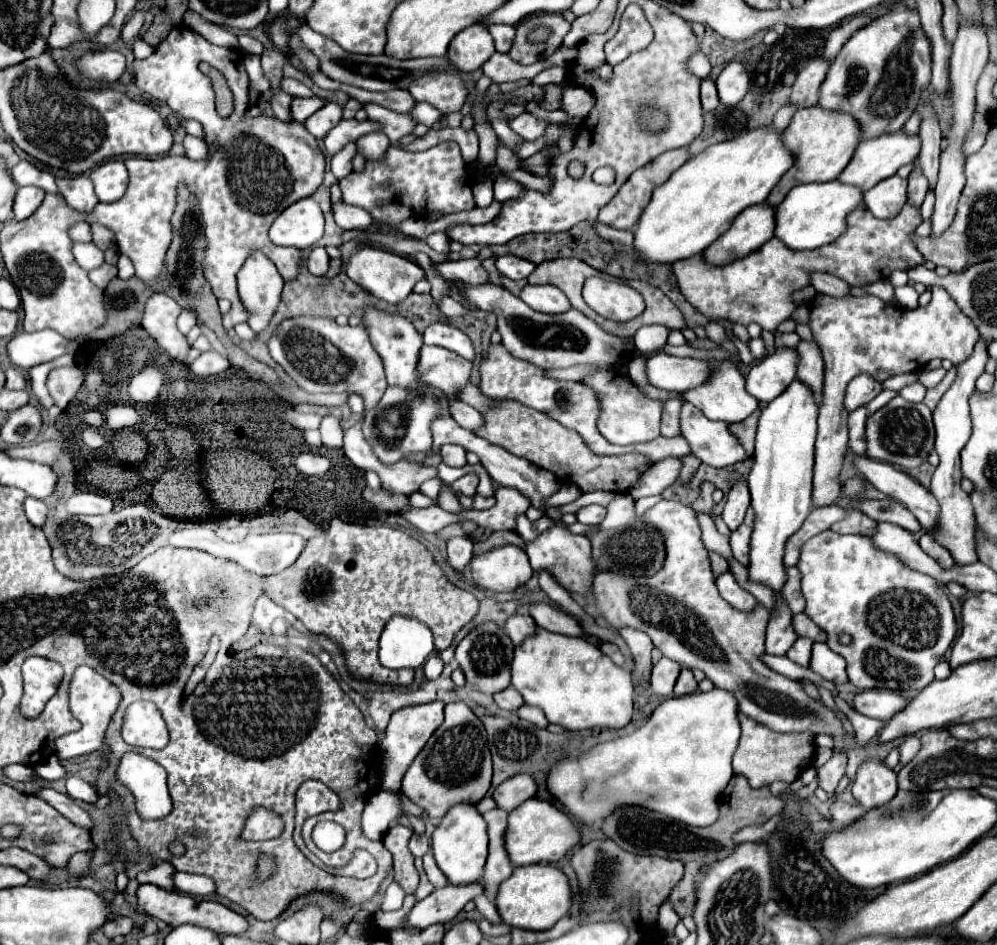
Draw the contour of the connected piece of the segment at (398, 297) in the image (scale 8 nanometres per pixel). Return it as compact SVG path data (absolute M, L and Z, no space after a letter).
M362 247L358 249L346 263L346 273L348 277L360 285L364 291L368 291L370 295L386 301L386 303L402 303L414 289L414 285L426 277L424 269L410 261L408 257L396 255L392 251L382 251L382 249L374 249L374 247Z

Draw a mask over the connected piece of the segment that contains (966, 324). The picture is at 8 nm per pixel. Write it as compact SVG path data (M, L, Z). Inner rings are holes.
M932 287L936 293L926 307L908 311L892 307L874 295L864 297L826 297L816 295L816 307L810 311L810 329L824 357L824 399L818 415L816 437L816 465L814 465L814 493L812 505L832 505L840 497L840 469L848 445L844 407L844 393L852 377L868 373L884 381L896 373L922 369L932 359L950 359L954 365L970 357L980 333L974 329L970 317L958 309L956 301L942 287Z

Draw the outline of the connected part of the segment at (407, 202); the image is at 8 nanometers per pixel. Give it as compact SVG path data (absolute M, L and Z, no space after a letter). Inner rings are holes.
M440 143L422 153L408 153L400 149L388 149L386 163L366 163L362 173L350 173L340 181L344 203L366 209L376 223L388 223L396 227L406 217L424 217L434 211L458 213L474 209L474 197L468 183L466 163L462 161L456 143Z

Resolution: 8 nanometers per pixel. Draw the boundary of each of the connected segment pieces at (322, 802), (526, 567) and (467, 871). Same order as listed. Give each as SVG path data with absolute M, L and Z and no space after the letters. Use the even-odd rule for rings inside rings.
M308 781L304 783L308 789L306 791L298 791L298 803L296 803L296 829L294 829L294 843L298 845L298 849L310 859L314 861L314 855L306 849L304 841L302 841L302 823L314 815L320 815L328 809L338 809L340 807L340 799L334 791L330 791L324 783L320 781ZM306 793L306 799L304 799Z
M502 545L474 555L470 573L474 585L494 593L510 593L532 577L532 567L520 547Z
M470 803L454 805L444 817L442 823L432 833L432 853L440 871L448 877L452 885L472 885L482 879L486 855L488 855L488 835L482 815Z

